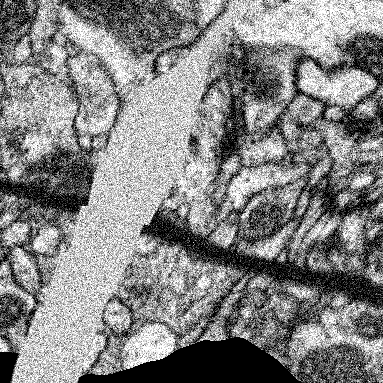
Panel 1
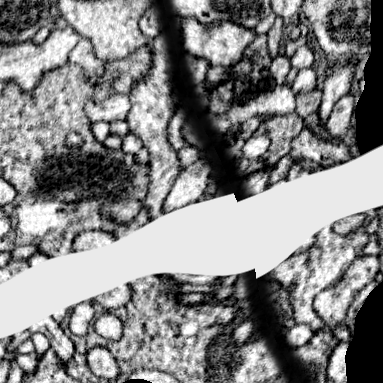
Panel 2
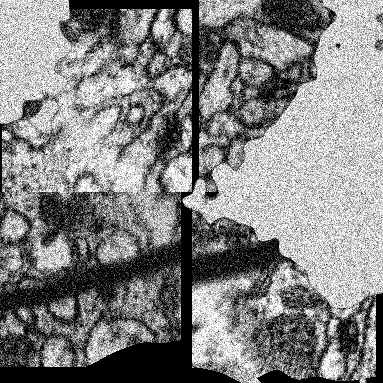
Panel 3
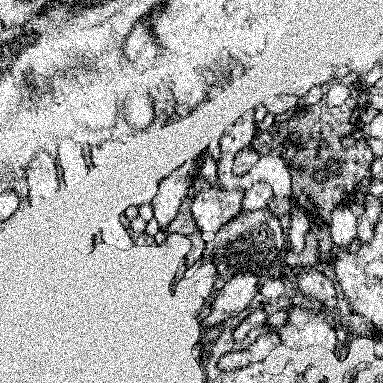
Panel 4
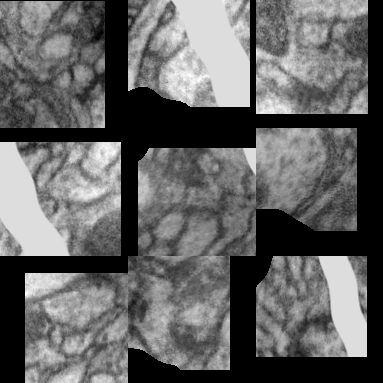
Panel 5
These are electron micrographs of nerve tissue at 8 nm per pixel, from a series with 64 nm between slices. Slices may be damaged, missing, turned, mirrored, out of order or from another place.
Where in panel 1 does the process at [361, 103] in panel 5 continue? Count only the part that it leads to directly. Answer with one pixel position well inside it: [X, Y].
[270, 88]

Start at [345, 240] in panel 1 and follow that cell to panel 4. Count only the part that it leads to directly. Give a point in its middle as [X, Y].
[344, 229]

